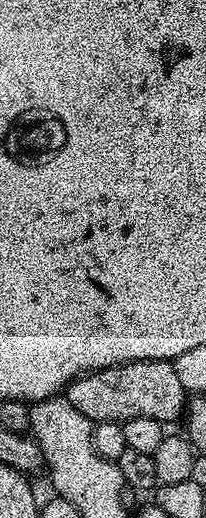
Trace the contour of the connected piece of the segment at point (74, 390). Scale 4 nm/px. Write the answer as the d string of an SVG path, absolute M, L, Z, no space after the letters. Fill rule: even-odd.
M141 360L88 372L71 382L64 395L91 422L121 422L139 416L156 418L164 426L170 426L173 420L181 421L188 408L188 393L180 386L180 378L176 378L176 370L169 360Z

